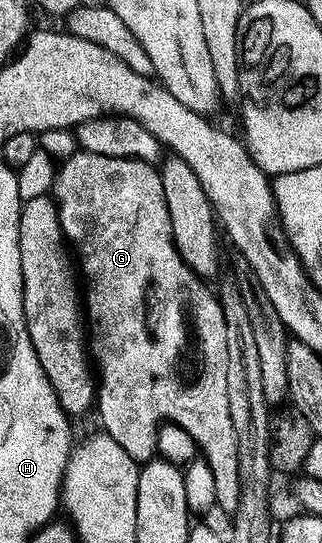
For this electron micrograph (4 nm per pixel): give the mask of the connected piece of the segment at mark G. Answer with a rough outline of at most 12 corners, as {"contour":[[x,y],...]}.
{"contour":[[76,151],[53,200],[83,264],[97,410],[161,419],[215,504],[242,494],[225,319],[175,250],[158,170]]}

